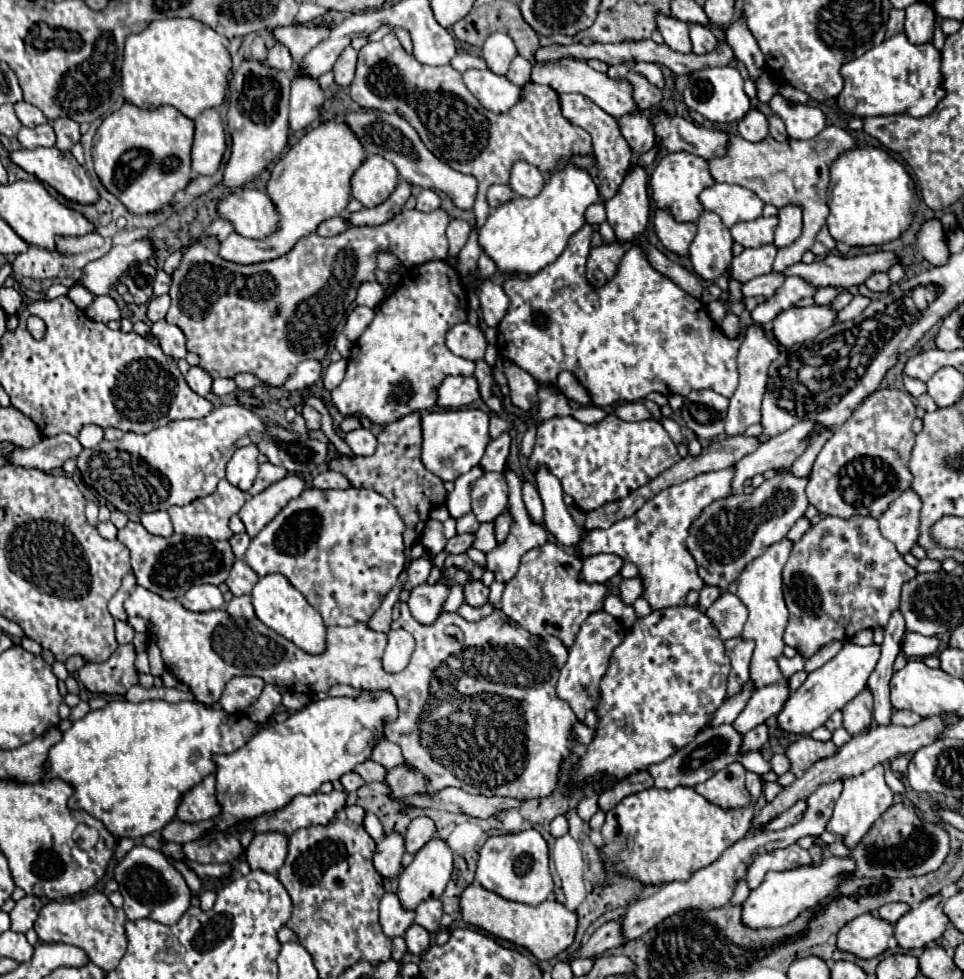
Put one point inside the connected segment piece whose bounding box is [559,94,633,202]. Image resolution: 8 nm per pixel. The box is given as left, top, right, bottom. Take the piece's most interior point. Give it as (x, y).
(612, 154)

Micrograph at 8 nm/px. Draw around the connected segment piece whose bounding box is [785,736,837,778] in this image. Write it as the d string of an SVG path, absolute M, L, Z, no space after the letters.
M801 736L801 740L795 740L793 744L789 744L789 748L785 750L785 756L791 762L791 772L801 778L815 762L823 760L823 758L831 758L837 752L837 746L827 740L827 742L819 742L819 740L811 740L811 736Z

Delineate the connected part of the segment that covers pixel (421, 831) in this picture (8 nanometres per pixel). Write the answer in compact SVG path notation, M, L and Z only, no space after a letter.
M419 816L419 818L413 818L409 828L407 828L407 834L405 834L405 848L407 852L415 854L425 842L429 842L433 836L435 836L435 822L427 816Z

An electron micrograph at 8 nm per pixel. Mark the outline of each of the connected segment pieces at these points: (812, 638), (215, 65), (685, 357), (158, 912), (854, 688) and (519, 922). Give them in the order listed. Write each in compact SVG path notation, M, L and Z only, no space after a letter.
M825 516L821 522L813 524L799 542L793 544L791 556L783 568L783 594L789 608L789 622L783 636L785 644L795 648L805 658L811 658L831 640L853 638L853 634L863 628L885 626L891 610L899 606L903 584L911 578L915 578L915 568L905 564L895 546L881 536L875 518Z
M169 18L155 20L143 32L131 34L125 40L123 68L121 68L121 90L125 102L137 108L157 108L163 104L175 106L187 118L197 118L203 110L221 106L227 90L227 74L231 70L231 56L223 46L221 36L207 24L193 18Z
M585 224L571 236L569 246L557 262L545 266L541 272L525 280L513 276L503 282L503 290L511 304L497 326L499 356L515 362L537 382L555 382L561 370L573 372L589 392L591 404L599 408L617 402L639 402L651 392L687 396L691 390L709 388L729 398L737 386L737 352L741 340L727 338L709 318L705 304L683 292L667 276L659 274L647 262L639 246L633 246L623 256L617 274L603 284L601 290L591 286L585 272L585 262L591 250L591 232L591 226Z
M135 846L125 854L123 860L117 862L117 866L113 868L113 878L119 884L119 892L125 900L123 910L129 920L151 918L155 922L175 924L191 906L189 886L159 850L153 850L147 846Z
M853 642L845 644L835 658L831 658L827 664L811 672L803 682L803 686L795 690L793 696L787 700L787 706L783 706L783 710L777 716L781 730L795 734L809 734L811 730L823 726L835 710L841 710L863 690L863 686L867 686L867 678L877 666L879 652L881 652L879 644L869 646L857 646Z
M477 880L461 894L461 914L467 924L473 924L497 938L509 940L515 946L527 948L537 960L551 960L559 952L565 952L573 944L577 930L577 914L567 910L557 900L545 900L537 906L519 904L485 890Z

